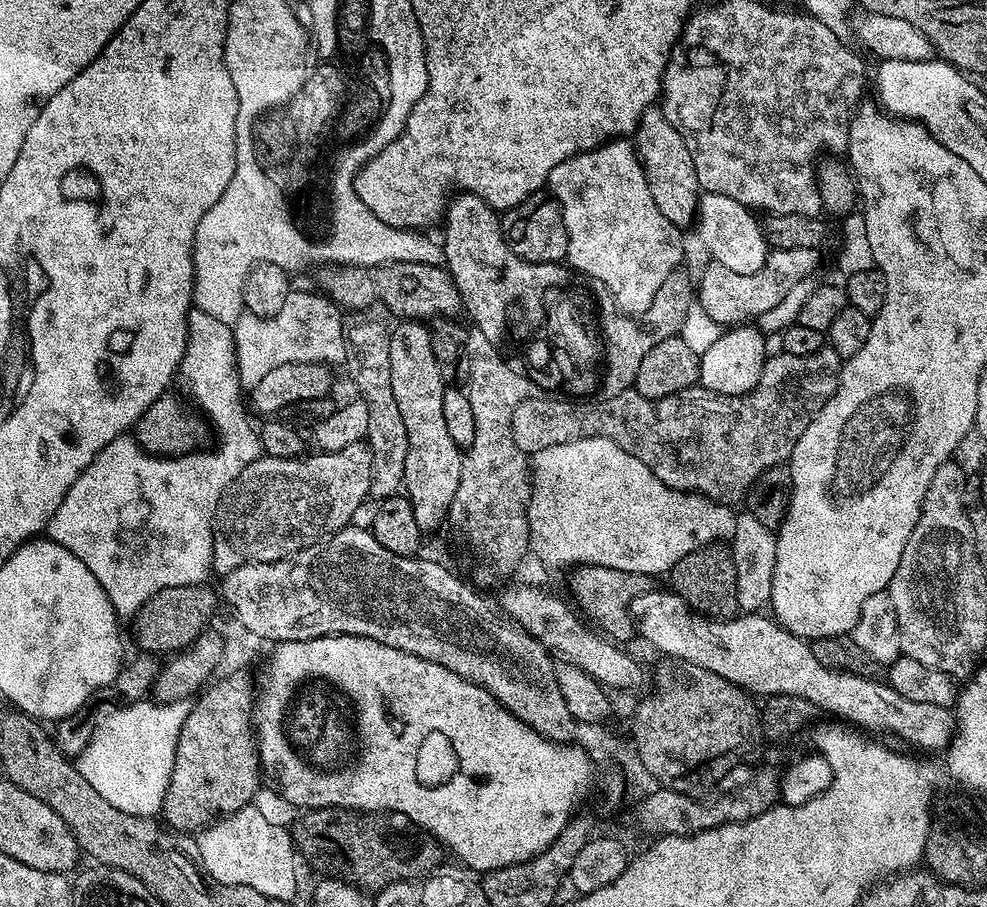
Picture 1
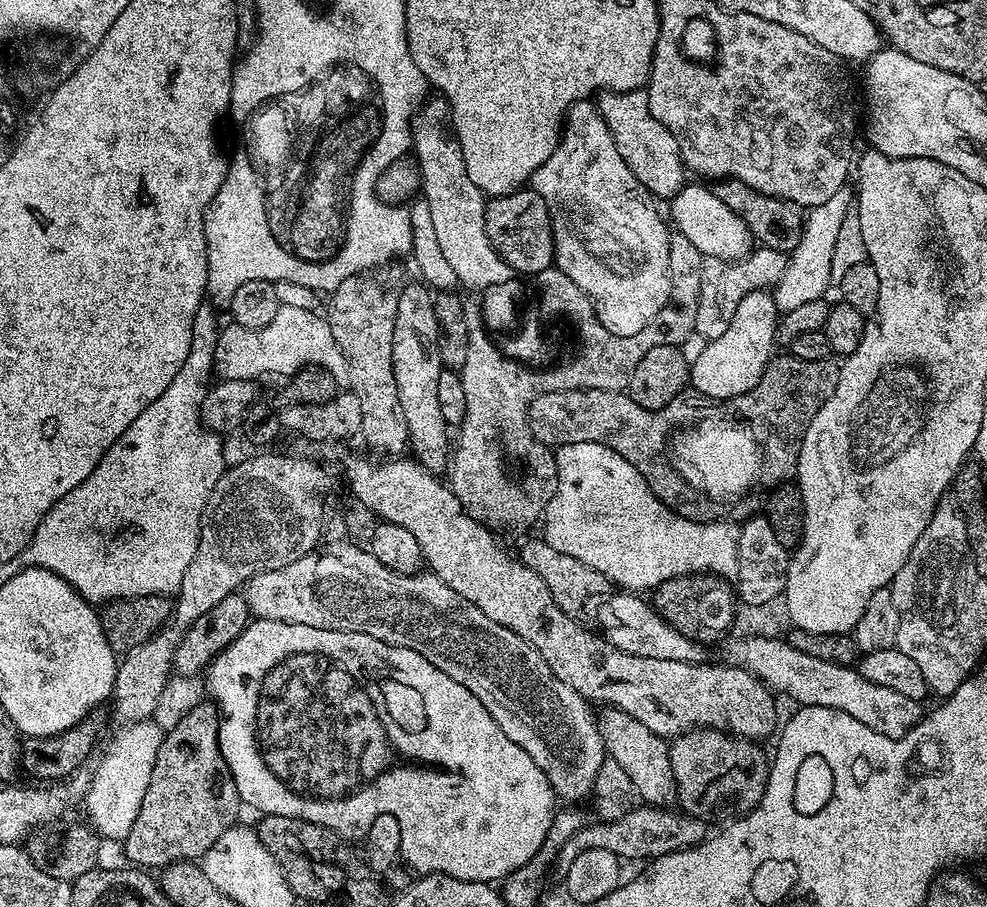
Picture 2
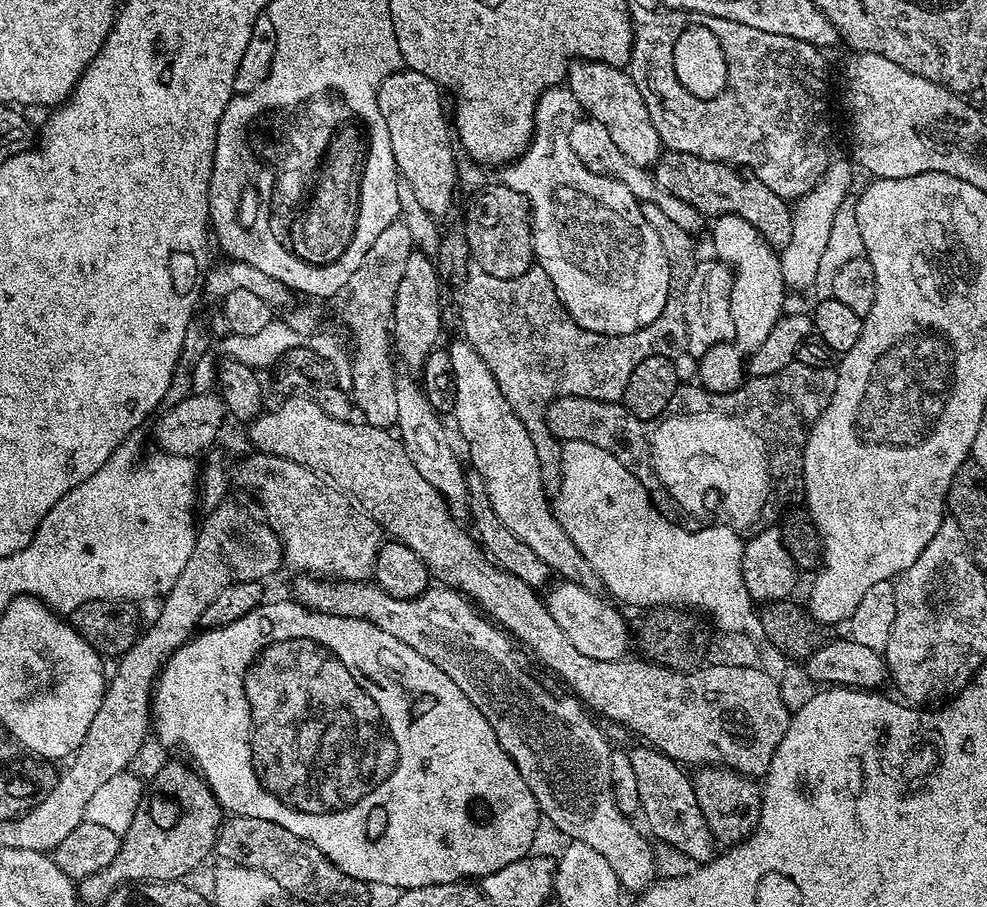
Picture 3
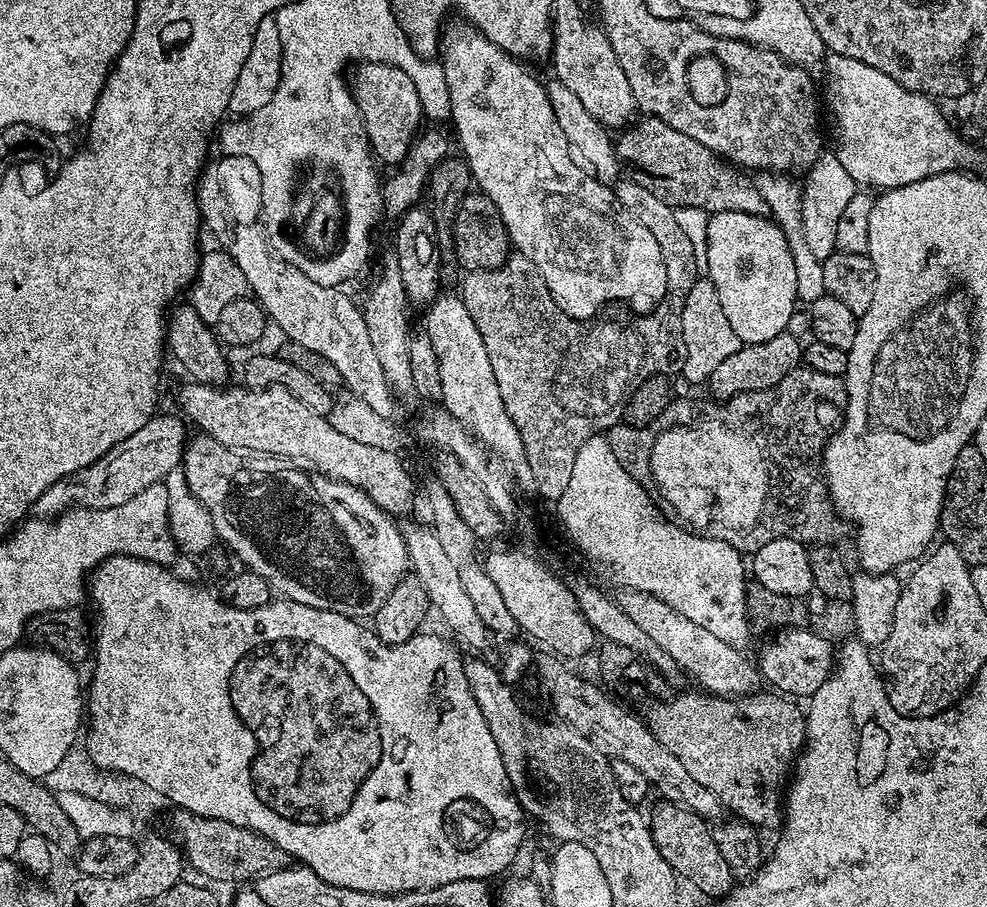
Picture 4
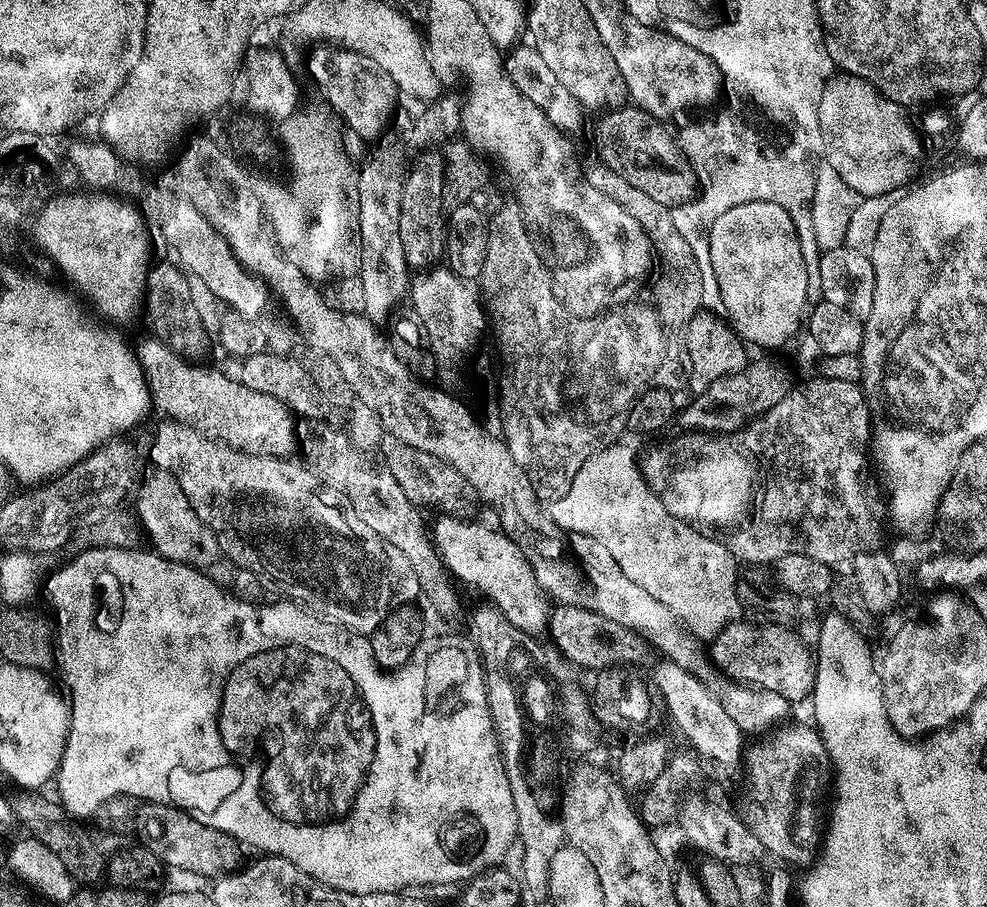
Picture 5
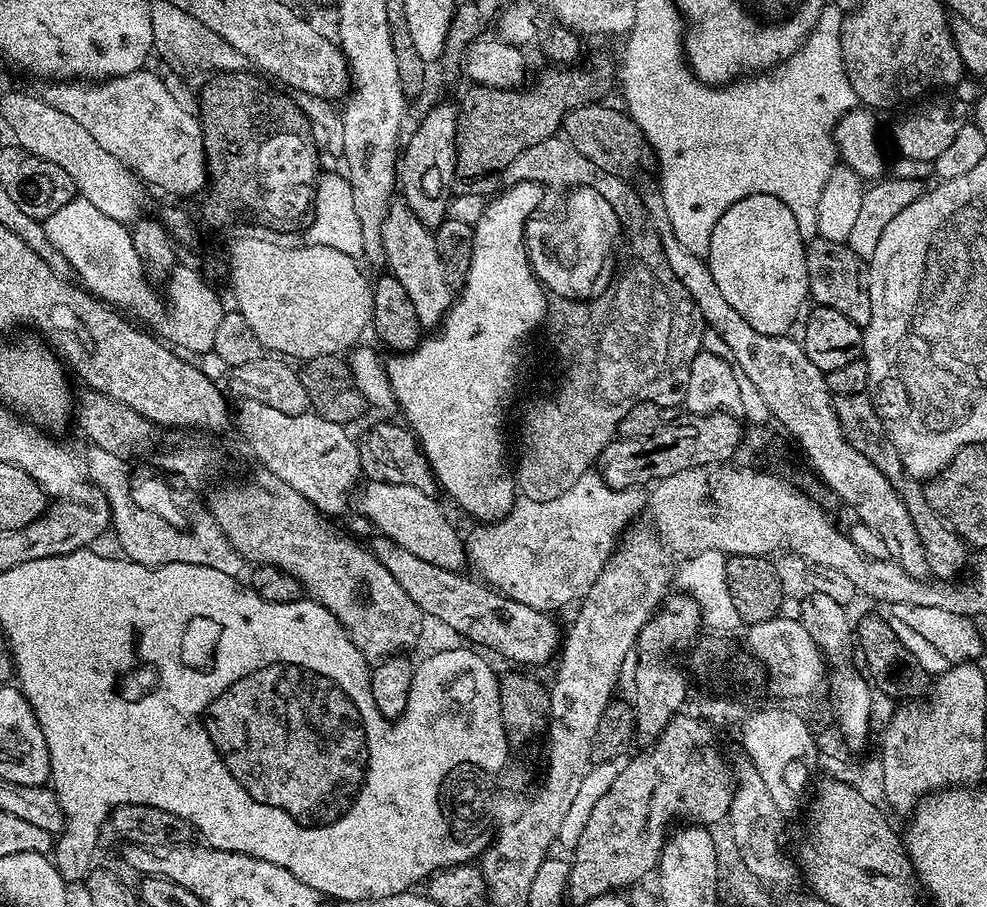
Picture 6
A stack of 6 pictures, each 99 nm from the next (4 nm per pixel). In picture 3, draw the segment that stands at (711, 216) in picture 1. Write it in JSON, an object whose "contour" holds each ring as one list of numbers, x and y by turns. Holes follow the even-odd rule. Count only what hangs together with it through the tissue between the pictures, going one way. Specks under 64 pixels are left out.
{"contour":[[591,118,577,119,576,123,568,129,568,145,589,170,622,182,622,186,627,186,630,194,634,194,637,200,662,206,662,214,666,214,678,226,682,226,682,230,693,234,699,233,700,223,702,223,700,212,694,206,682,202,682,198,674,198,674,194,662,191,656,184,655,175,651,171,642,166,634,166,634,162,630,162,630,158,626,158,626,154,622,154,622,150,614,146,610,133,607,132,606,126,602,126,602,122]]}

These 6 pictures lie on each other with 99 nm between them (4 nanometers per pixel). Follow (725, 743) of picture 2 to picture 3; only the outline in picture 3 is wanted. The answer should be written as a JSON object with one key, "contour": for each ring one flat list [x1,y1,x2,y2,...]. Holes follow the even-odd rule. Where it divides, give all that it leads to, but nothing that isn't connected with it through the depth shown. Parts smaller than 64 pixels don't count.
{"contour":[[704,766,695,773,694,787,702,818,710,826,712,839,720,846,735,846,747,840,758,826,762,788,749,777,723,766]]}

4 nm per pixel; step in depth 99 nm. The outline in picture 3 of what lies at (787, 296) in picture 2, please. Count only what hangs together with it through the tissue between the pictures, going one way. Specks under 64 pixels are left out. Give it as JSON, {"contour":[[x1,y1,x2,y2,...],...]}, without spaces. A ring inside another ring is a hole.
{"contour":[[829,159,828,168,822,174,822,178,805,196,795,201,792,217,794,218,794,234,790,238,790,246,786,246,780,252,780,265,782,266,782,278,789,289,811,289,817,277,818,260,825,252,826,242,829,241,830,228,834,223,834,214,842,200,853,191,851,159]]}

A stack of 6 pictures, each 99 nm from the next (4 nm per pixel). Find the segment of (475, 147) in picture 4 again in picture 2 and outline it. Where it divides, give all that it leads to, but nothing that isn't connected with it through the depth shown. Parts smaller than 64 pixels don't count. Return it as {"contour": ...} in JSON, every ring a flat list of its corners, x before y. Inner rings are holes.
{"contour":[[591,99,580,100,568,109,566,119,562,125,562,139,557,144,554,154,550,154,550,158,546,158,546,162,542,162,542,166,538,166,538,170,533,174,530,181,530,188,531,191,542,194,542,198,550,210,555,267,560,268,562,274,566,274,566,278,570,278,576,286,582,289,585,297,594,307,597,320,610,330,611,333,614,333,616,336,633,336,638,334,640,325,648,324,650,318,654,318,654,314,658,314,658,310,662,310,665,304,668,303,668,291,670,290,670,282,668,281,670,246,668,245,668,238,670,228,666,220,666,225,664,225,664,220,660,217,659,210,652,205,654,203,653,197,638,182,638,178,634,178,634,174,630,174,630,166,626,166,626,162,622,162,622,154,618,154,618,146,614,146,612,132,606,126,602,114]]}

